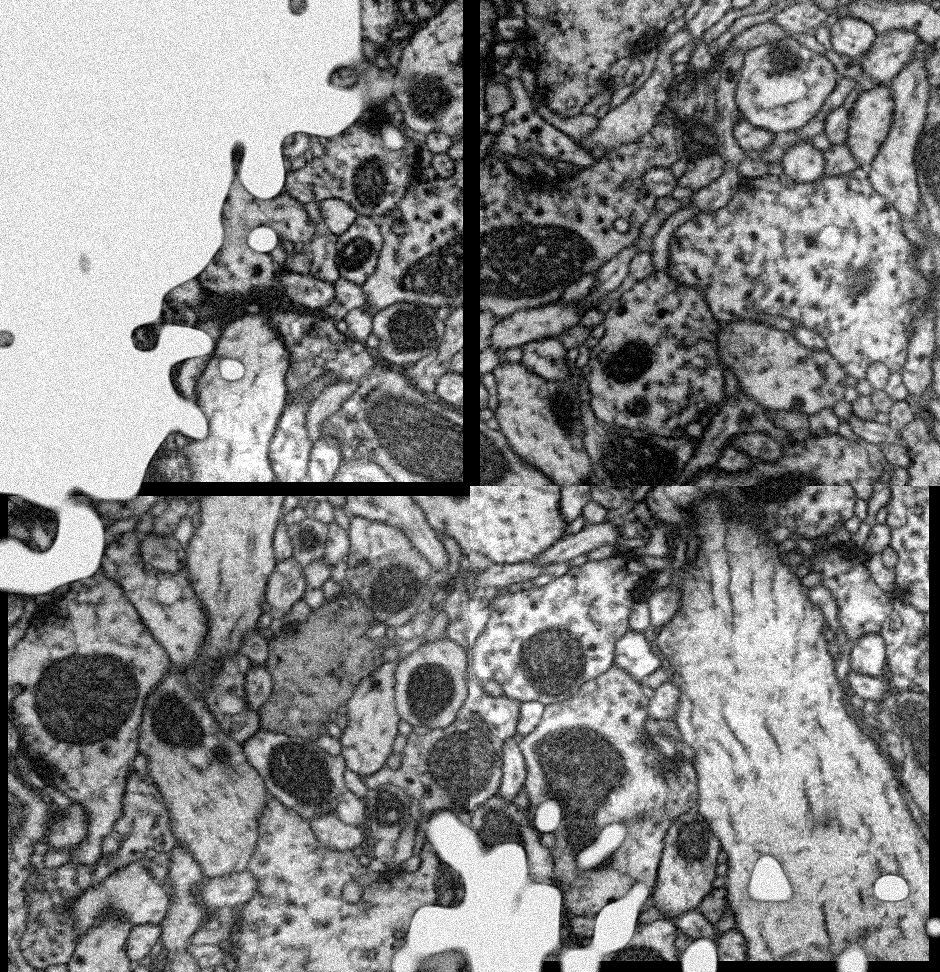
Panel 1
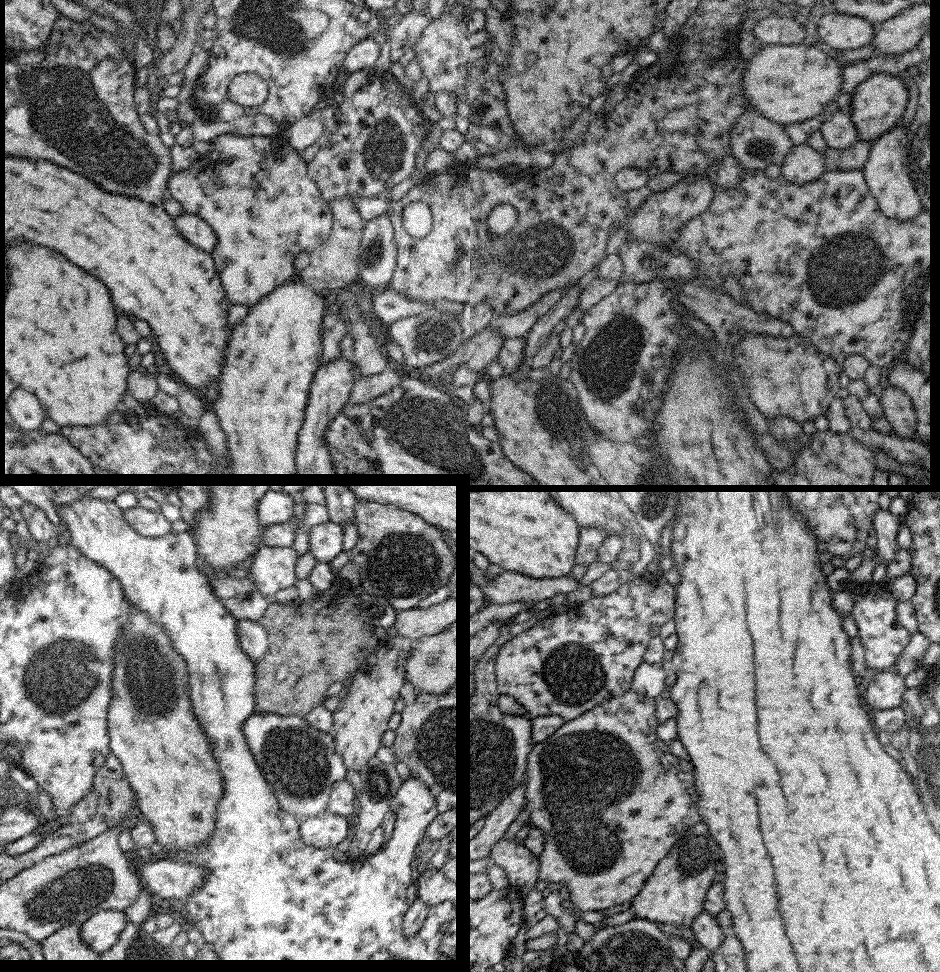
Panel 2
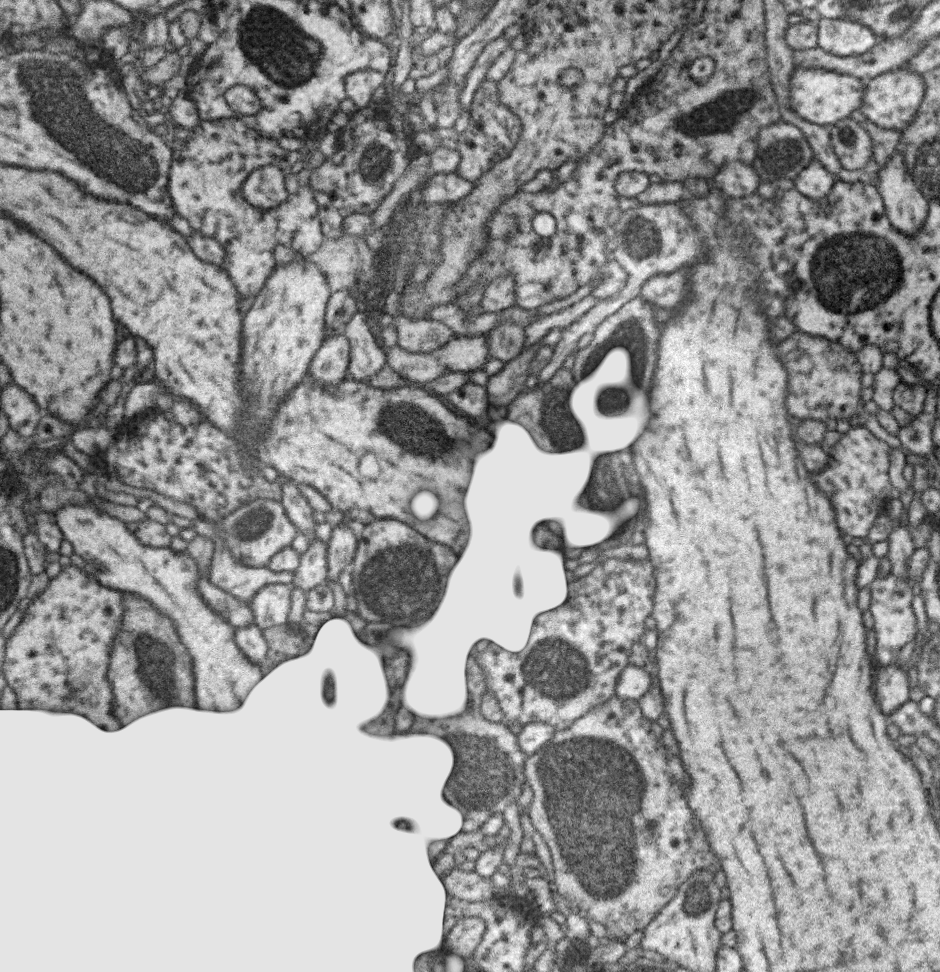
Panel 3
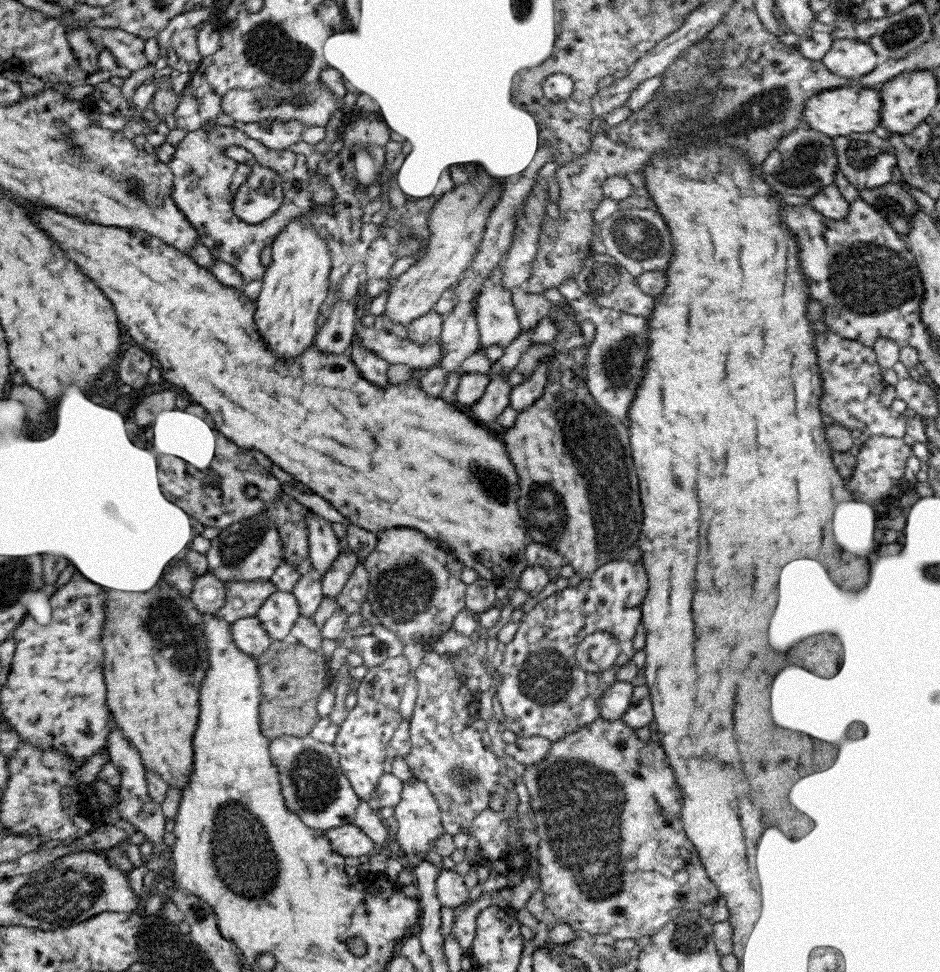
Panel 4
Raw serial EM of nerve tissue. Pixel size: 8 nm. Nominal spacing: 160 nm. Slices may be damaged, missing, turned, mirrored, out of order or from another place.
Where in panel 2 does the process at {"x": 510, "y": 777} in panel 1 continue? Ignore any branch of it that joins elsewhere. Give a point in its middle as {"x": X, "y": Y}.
{"x": 498, "y": 822}

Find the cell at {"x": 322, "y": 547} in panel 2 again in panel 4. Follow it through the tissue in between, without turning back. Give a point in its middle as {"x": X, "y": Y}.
{"x": 310, "y": 590}

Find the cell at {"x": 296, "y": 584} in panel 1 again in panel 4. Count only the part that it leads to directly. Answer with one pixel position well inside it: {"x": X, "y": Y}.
{"x": 280, "y": 613}

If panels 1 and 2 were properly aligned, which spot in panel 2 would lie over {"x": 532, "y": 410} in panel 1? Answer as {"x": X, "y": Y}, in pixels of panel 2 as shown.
{"x": 523, "y": 416}

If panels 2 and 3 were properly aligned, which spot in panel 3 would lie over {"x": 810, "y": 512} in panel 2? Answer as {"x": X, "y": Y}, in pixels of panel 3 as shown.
{"x": 811, "y": 496}

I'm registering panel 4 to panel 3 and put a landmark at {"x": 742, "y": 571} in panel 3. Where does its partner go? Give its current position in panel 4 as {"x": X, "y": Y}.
{"x": 741, "y": 565}

